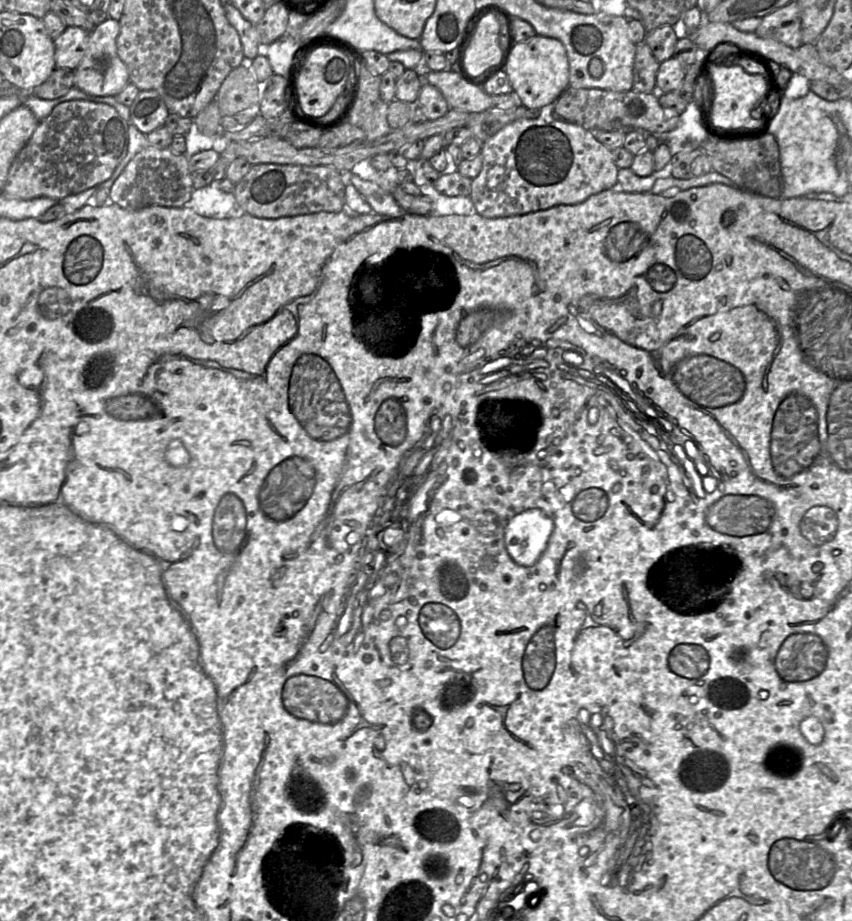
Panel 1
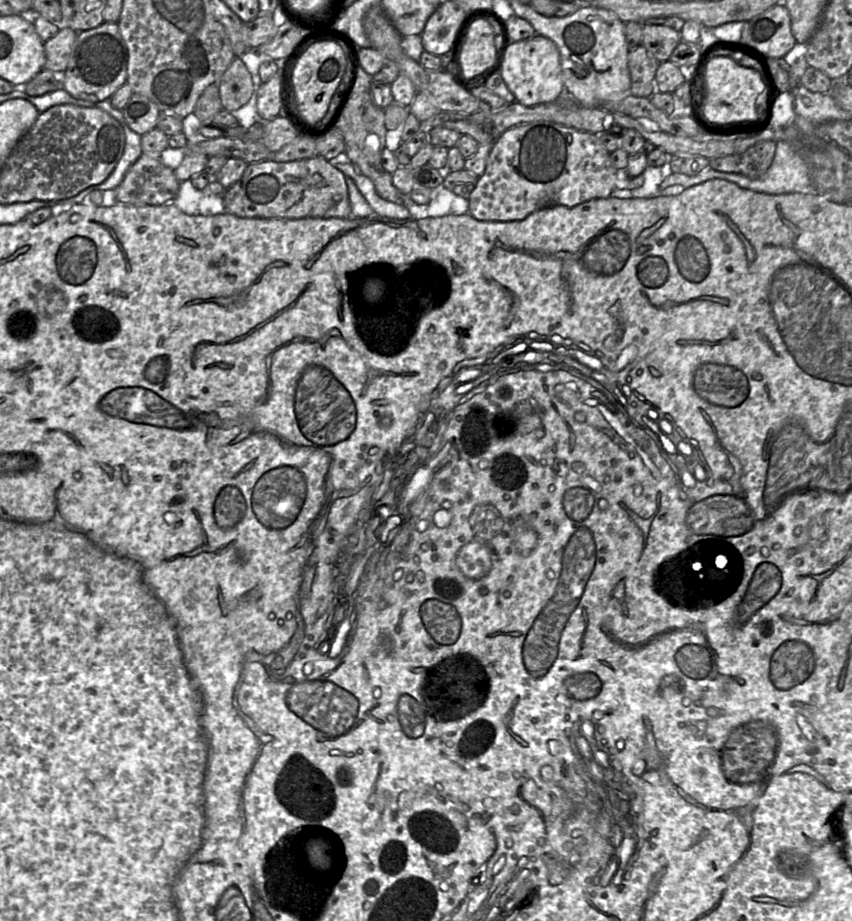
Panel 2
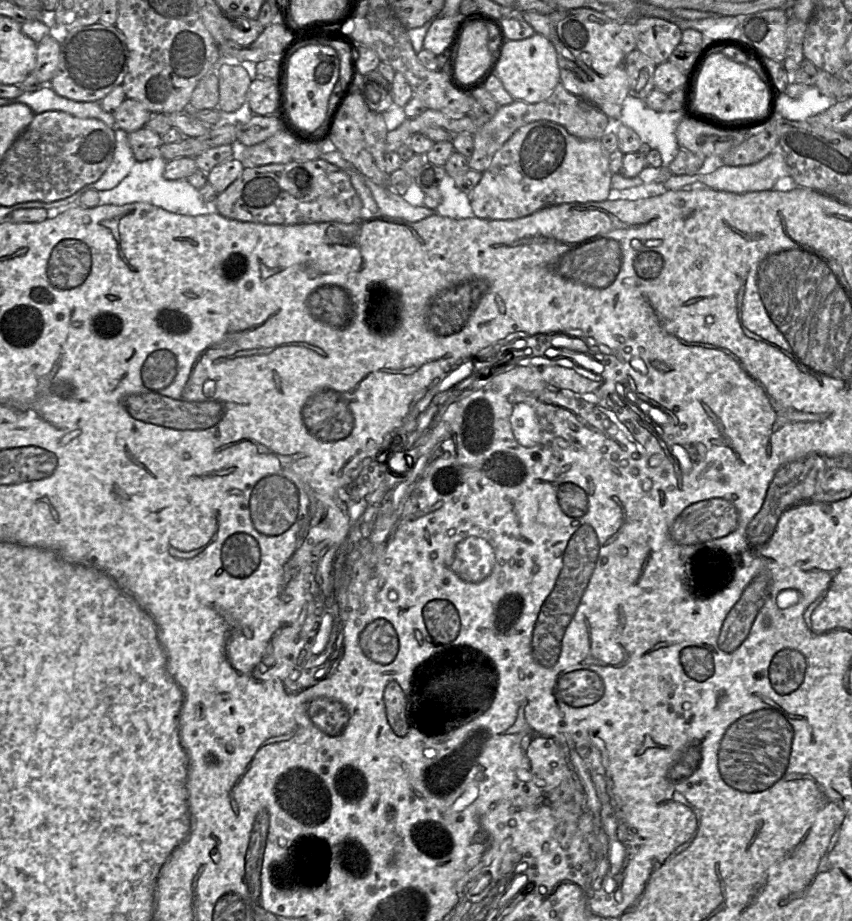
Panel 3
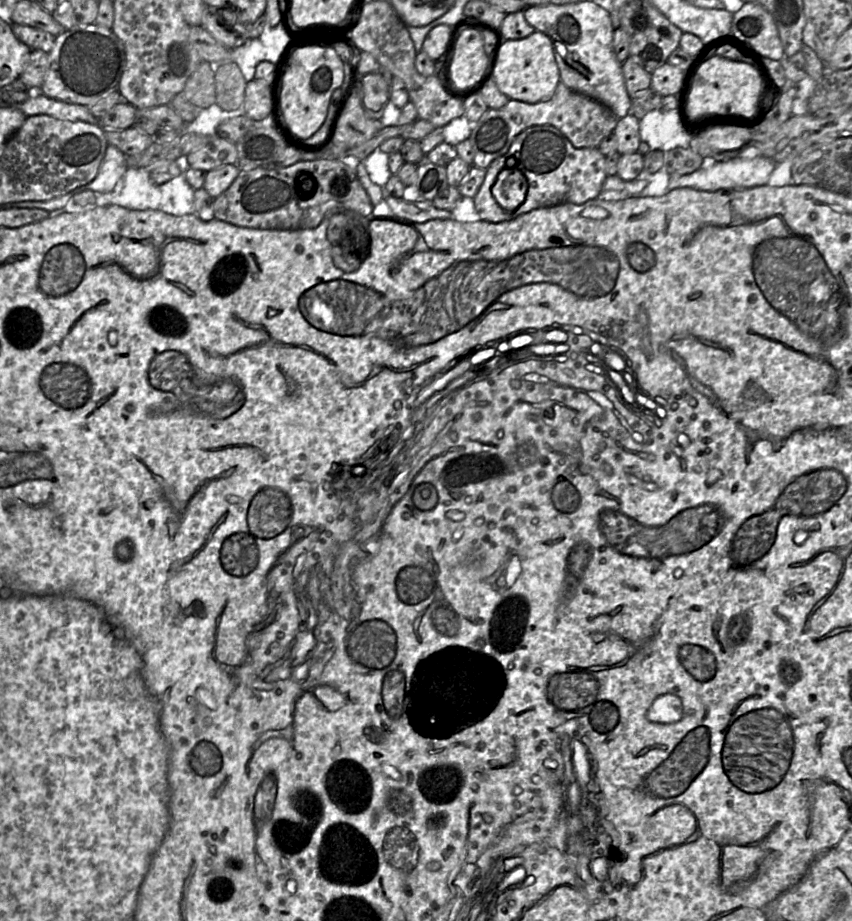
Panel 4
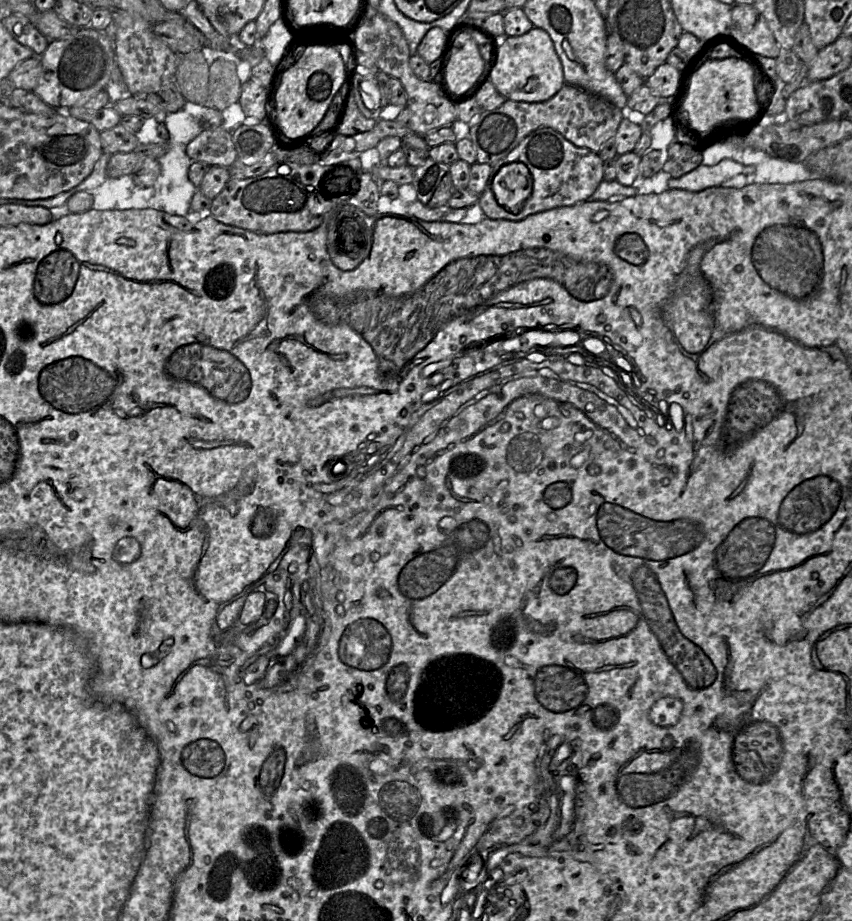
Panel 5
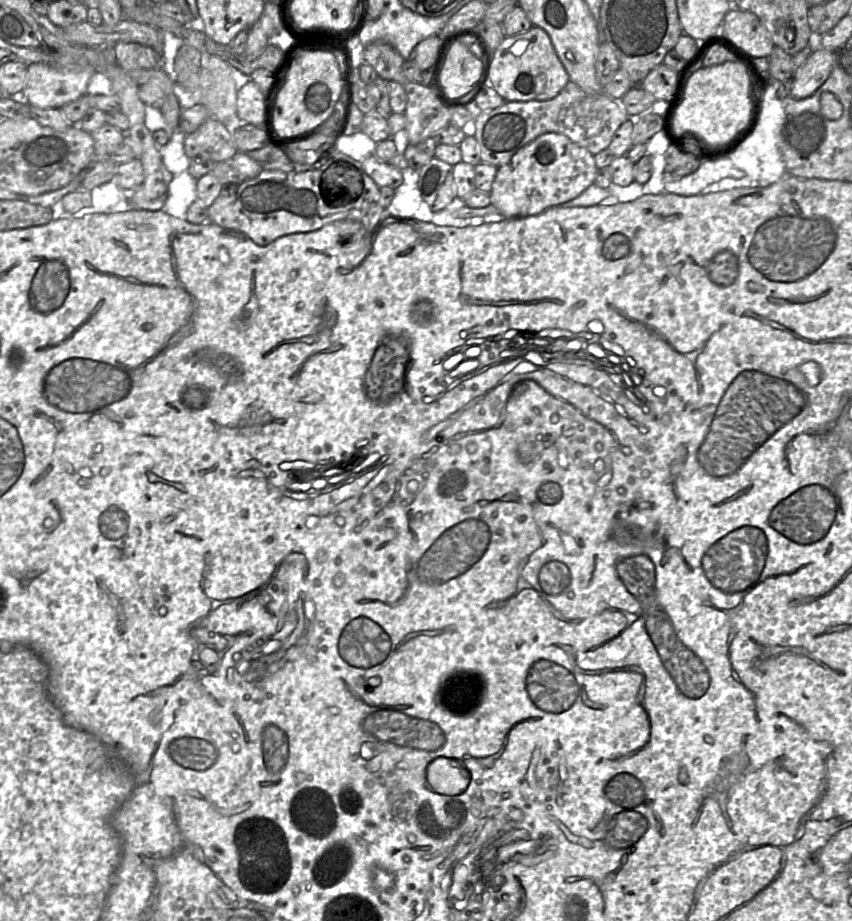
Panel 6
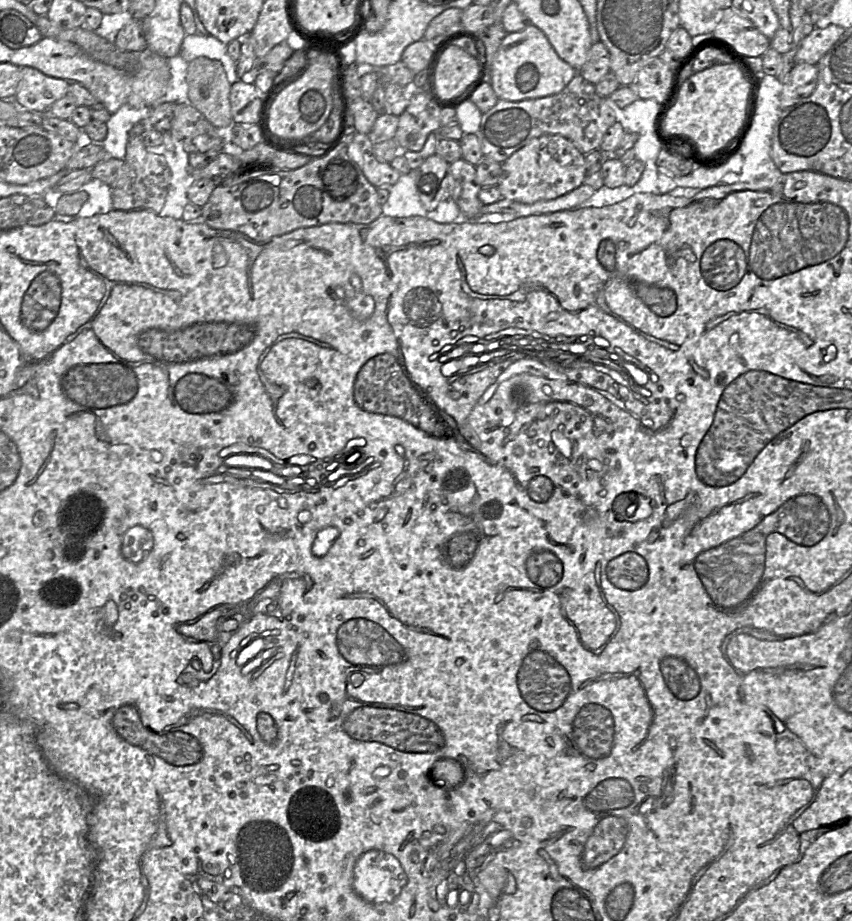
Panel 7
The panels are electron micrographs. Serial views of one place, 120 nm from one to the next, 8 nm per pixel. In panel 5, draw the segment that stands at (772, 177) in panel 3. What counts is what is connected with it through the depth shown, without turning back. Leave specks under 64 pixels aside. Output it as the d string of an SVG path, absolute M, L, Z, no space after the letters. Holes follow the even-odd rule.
M723 159L715 165L700 164L690 172L668 180L669 189L698 192L720 184L736 175L753 175L754 165L744 165L732 159Z

